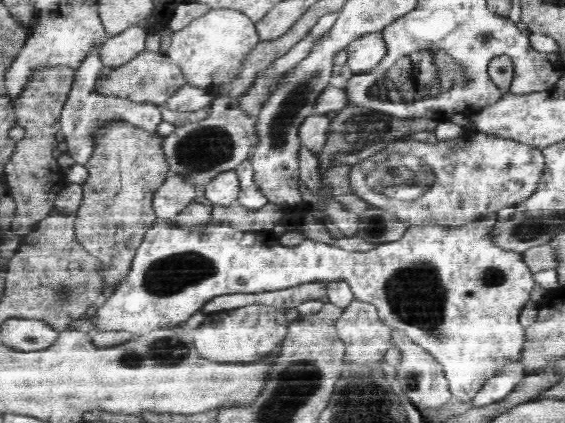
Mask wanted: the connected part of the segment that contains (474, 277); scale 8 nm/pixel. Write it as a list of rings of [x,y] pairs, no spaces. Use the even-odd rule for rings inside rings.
[[[489,215],[478,221],[459,226],[459,228],[441,228],[441,226],[413,226],[405,231],[405,234],[395,242],[379,243],[367,252],[346,251],[337,246],[325,244],[324,242],[317,242],[311,239],[304,239],[297,246],[284,246],[277,242],[277,240],[267,237],[266,234],[258,231],[239,230],[238,227],[233,226],[227,222],[209,223],[201,230],[181,230],[177,227],[171,226],[170,221],[158,220],[154,225],[148,227],[147,232],[141,244],[136,248],[136,252],[131,258],[131,264],[127,274],[123,276],[123,280],[116,286],[115,294],[103,304],[103,308],[99,308],[96,317],[96,327],[98,331],[127,331],[133,336],[135,334],[143,335],[149,333],[151,330],[159,328],[182,328],[181,325],[189,319],[196,311],[200,311],[201,306],[208,302],[211,298],[221,296],[223,294],[234,293],[259,293],[265,290],[282,290],[287,289],[287,286],[295,286],[303,284],[303,282],[315,282],[315,280],[331,281],[344,278],[353,289],[354,299],[371,302],[378,309],[380,320],[392,331],[399,330],[403,332],[411,340],[420,344],[427,353],[431,353],[445,370],[445,376],[449,382],[450,392],[453,392],[455,398],[467,402],[477,394],[477,390],[483,386],[483,382],[487,378],[491,378],[497,370],[501,369],[505,364],[520,361],[521,346],[525,342],[524,327],[520,324],[519,313],[525,307],[525,304],[530,301],[530,292],[535,286],[534,272],[526,263],[524,252],[517,250],[509,250],[499,246],[494,239],[494,230],[498,225],[498,216]]]

